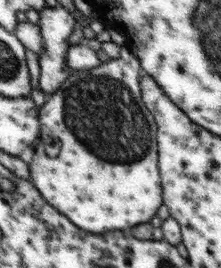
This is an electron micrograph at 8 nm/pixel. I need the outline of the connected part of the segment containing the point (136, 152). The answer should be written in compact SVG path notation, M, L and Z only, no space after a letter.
M123 45L120 59L111 59L90 70L75 70L67 76L38 111L41 139L34 149L35 157L28 165L31 179L49 205L89 233L107 233L147 223L163 205L160 169L157 169L158 125L142 100L141 70L140 62Z

